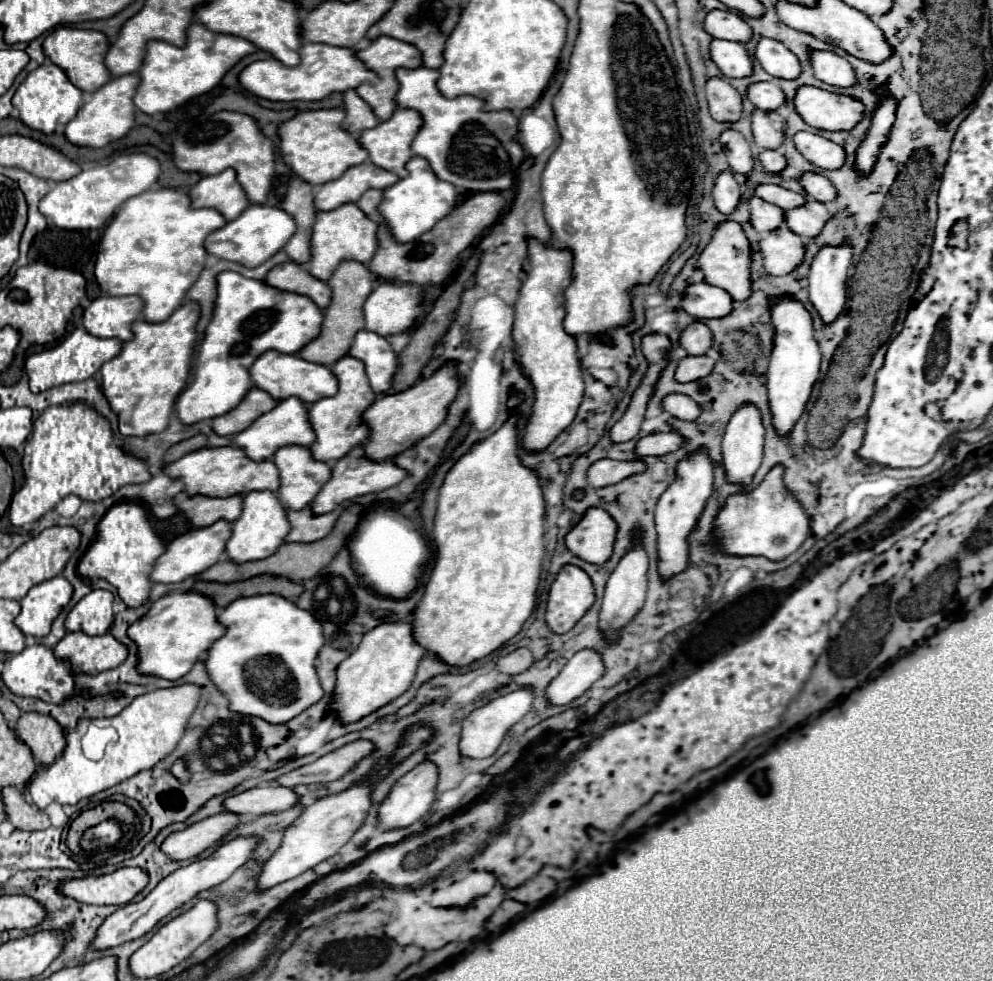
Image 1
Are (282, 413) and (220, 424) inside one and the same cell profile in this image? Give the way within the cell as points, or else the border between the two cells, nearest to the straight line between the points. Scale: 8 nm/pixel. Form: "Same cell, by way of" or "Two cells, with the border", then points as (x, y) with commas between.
Two cells, with the border (233, 438), (239, 432), (249, 428), (257, 418), (273, 410), (277, 405), (277, 401)

